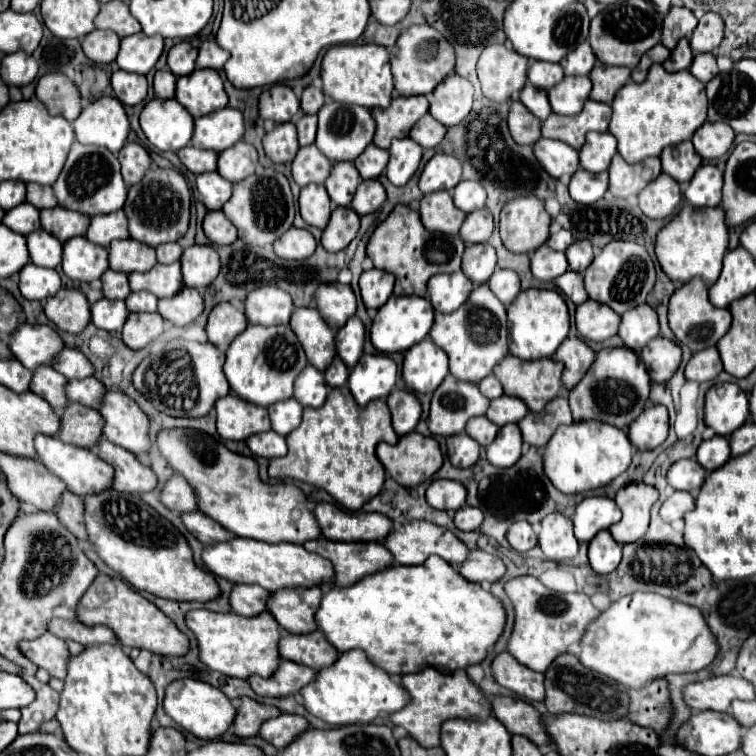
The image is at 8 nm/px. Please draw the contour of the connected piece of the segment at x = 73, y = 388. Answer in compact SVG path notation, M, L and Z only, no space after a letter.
M87 378L87 380L77 380L67 384L67 396L71 402L79 402L87 408L101 408L101 398L107 392L107 388L97 380L97 378Z

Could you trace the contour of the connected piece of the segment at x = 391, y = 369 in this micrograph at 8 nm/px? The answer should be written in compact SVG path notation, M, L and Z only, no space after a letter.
M363 354L349 374L349 390L359 406L387 398L397 380L397 364L385 354Z

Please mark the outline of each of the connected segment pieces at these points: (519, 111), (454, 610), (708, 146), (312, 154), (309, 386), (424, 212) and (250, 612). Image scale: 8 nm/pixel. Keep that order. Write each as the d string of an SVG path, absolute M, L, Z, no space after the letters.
M521 102L511 104L509 130L517 144L535 144L541 138L541 122Z
M429 556L419 566L393 566L383 572L371 574L349 588L333 588L323 594L317 610L319 630L325 632L327 640L339 650L349 652L361 648L369 660L389 674L411 674L421 668L437 668L441 674L449 674L471 664L485 660L489 648L495 646L505 628L505 608L499 598L481 586L465 580L451 564L439 556Z
M705 122L695 134L693 134L693 146L697 154L705 160L721 158L733 144L735 132L727 124L715 124L715 122Z
M315 144L299 148L293 160L293 180L303 188L311 182L323 184L331 172L331 162L319 152Z
M307 364L307 368L303 368L303 372L295 380L293 398L299 400L301 406L319 408L319 406L323 406L325 396L327 396L327 386L323 380L323 372L319 372L315 366Z
M447 190L431 192L423 196L419 214L427 230L441 232L441 234L457 234L467 216L463 210L455 208L453 198Z
M237 584L231 592L231 606L233 612L243 616L257 616L261 612L267 612L271 592L263 590L261 586L249 586L249 584Z

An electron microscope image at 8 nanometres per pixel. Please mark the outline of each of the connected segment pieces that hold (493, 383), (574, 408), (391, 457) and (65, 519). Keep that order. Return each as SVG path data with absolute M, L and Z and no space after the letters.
M493 374L485 376L485 380L481 380L481 382L479 382L479 390L481 390L481 392L483 392L483 396L487 396L489 400L491 400L491 398L499 398L499 396L503 394L501 382L499 382Z
M603 348L597 352L595 362L583 376L583 380L569 392L569 404L573 420L593 418L627 430L629 424L643 412L649 398L651 380L645 364L629 348Z
M419 432L401 436L395 446L381 442L377 446L377 458L389 476L405 488L413 488L429 480L443 464L443 454L437 440L431 436L421 436Z
M65 492L63 494L63 500L61 500L61 506L57 510L57 518L63 522L63 526L71 534L75 534L79 540L85 540L87 542L87 530L85 530L83 516L85 516L83 498L79 498L73 492Z

